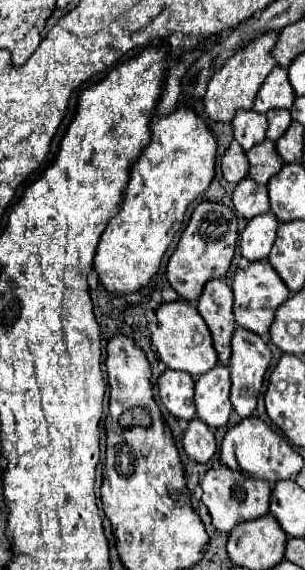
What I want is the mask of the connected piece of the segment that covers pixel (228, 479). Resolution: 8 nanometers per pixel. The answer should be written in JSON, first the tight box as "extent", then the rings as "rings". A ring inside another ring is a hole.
{"extent":[200,465,270,533],"rings":[[[220,465],[218,469],[210,469],[204,475],[204,479],[200,481],[200,487],[202,487],[202,503],[206,505],[212,517],[212,525],[222,533],[232,531],[236,523],[258,519],[268,513],[268,501],[270,501],[268,481],[252,479],[252,477],[246,477],[244,473],[238,473]]]}

